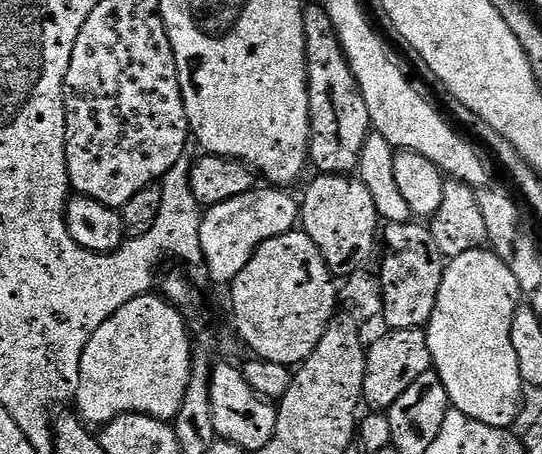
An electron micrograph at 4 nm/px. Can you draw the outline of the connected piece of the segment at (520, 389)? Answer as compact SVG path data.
M481 249L447 260L442 289L438 289L438 301L426 328L428 348L432 366L445 386L451 406L474 421L482 421L482 425L511 428L524 403L526 385L518 373L514 345L510 345L510 325L514 325L514 313L521 306L522 292L518 280L510 269L506 269L506 261L498 258L495 251Z

